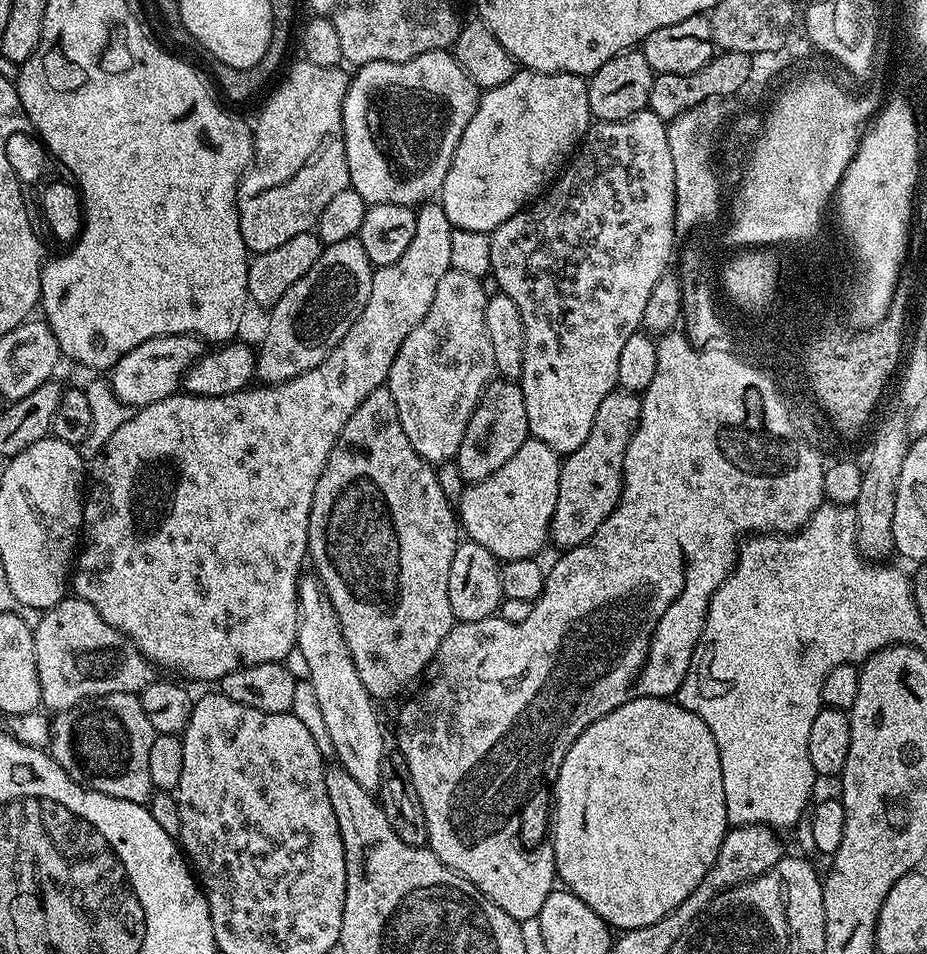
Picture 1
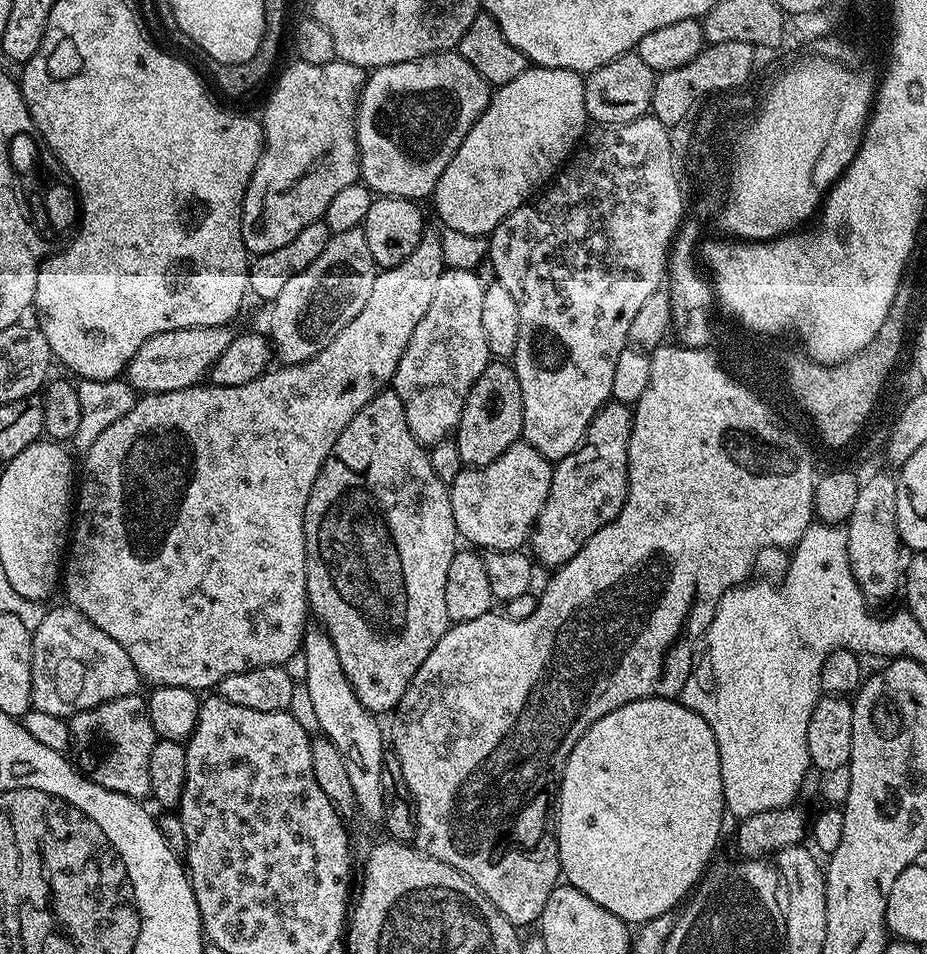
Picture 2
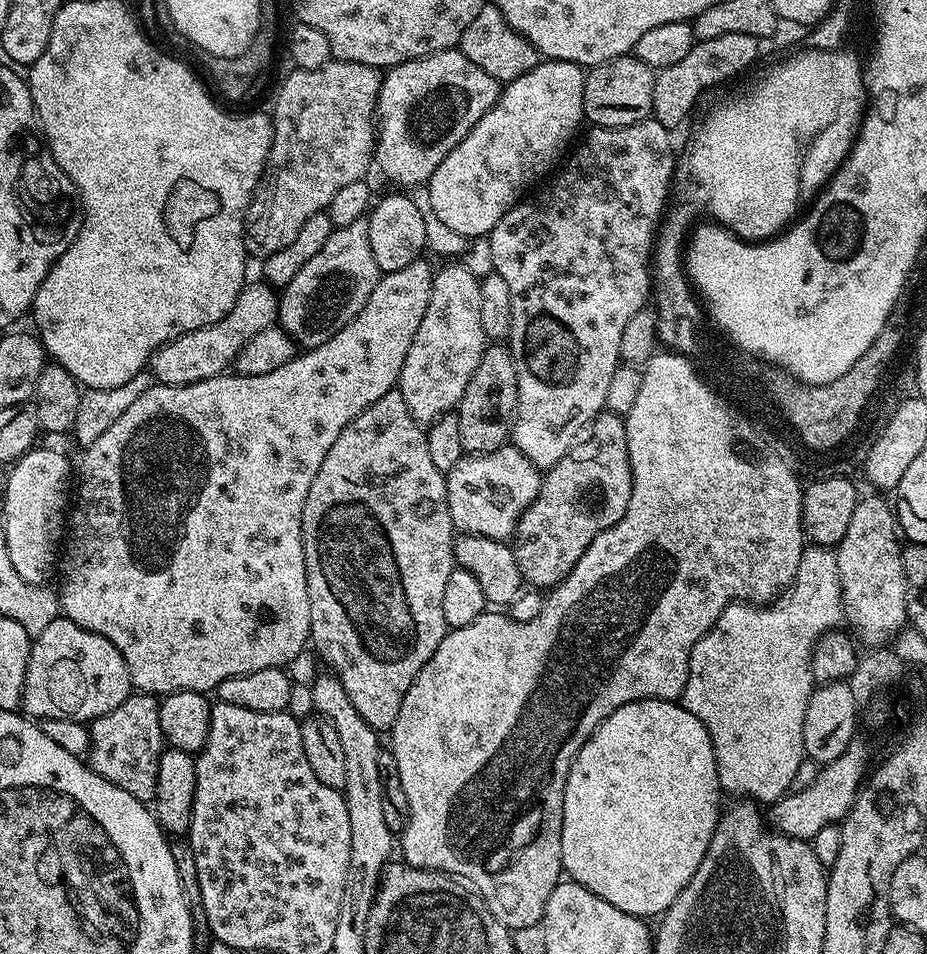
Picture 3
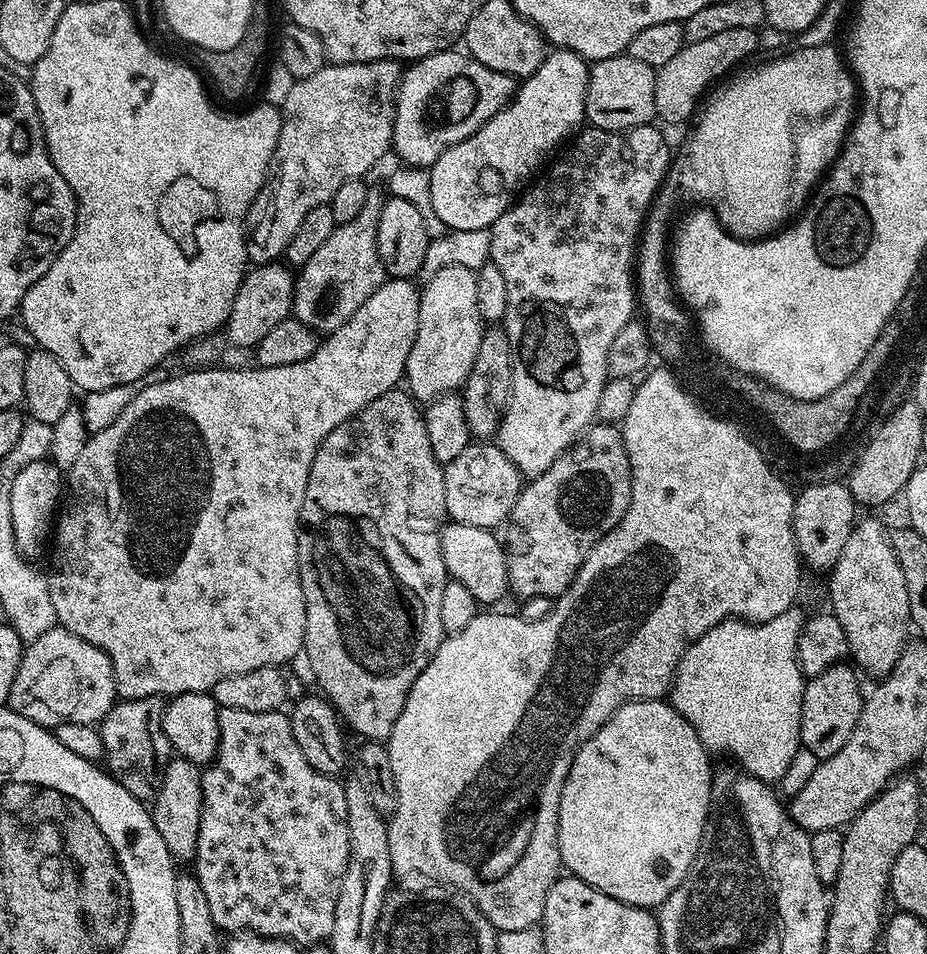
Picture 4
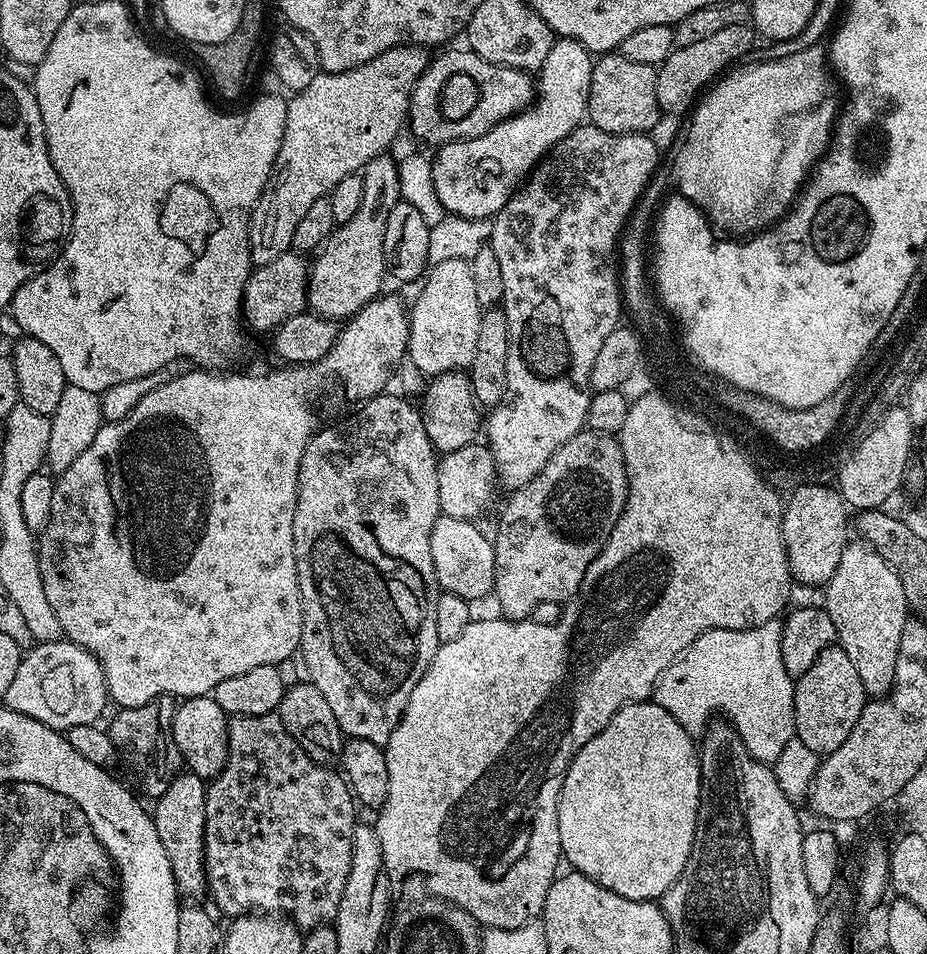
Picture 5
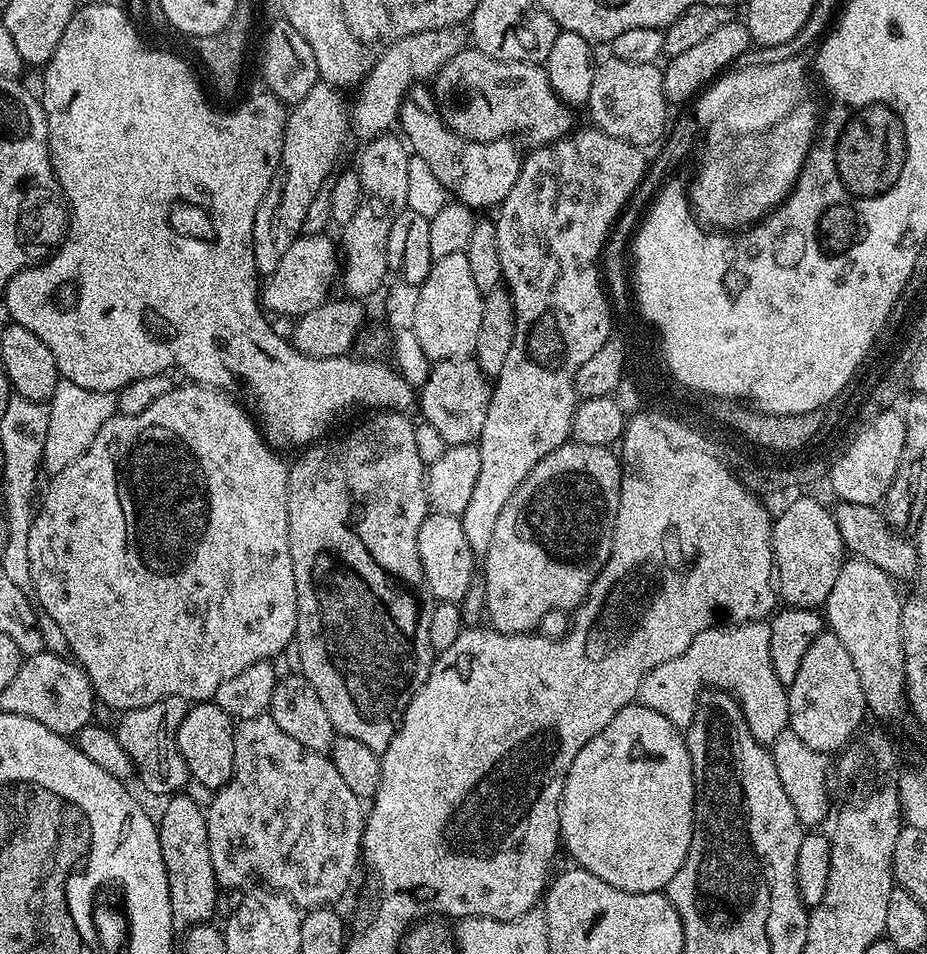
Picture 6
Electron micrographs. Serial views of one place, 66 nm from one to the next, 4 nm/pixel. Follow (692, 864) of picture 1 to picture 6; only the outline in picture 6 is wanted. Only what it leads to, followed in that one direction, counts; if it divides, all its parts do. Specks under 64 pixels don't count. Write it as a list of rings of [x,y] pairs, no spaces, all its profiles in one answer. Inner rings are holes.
[[[633,702],[627,708],[623,708],[582,750],[578,750],[578,758],[568,771],[568,777],[564,783],[564,793],[560,796],[560,838],[563,851],[568,851],[573,856],[579,867],[586,869],[590,874],[602,878],[602,882],[610,882],[610,886],[618,886],[618,890],[627,892],[658,892],[667,889],[668,883],[678,874],[682,862],[688,853],[690,838],[692,837],[692,812],[696,809],[696,795],[694,794],[694,778],[690,766],[690,754],[684,745],[681,729],[675,728],[662,714],[658,714],[649,708],[643,708],[638,702]]]

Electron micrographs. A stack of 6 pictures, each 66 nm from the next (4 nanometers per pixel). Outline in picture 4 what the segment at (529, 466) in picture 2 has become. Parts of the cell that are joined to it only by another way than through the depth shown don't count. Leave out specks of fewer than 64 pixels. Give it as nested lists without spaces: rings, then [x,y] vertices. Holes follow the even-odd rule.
[[[470,442],[450,461],[443,465],[444,470],[444,497],[446,498],[446,516],[449,521],[465,524],[466,526],[478,526],[496,530],[512,515],[512,507],[516,499],[520,497],[522,477],[519,470],[506,458],[506,454],[496,442]]]

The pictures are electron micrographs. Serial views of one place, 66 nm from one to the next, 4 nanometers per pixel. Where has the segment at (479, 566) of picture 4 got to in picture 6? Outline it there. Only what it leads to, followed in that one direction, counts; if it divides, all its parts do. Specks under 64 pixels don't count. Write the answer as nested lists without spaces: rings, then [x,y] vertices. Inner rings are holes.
[[[435,510],[429,511],[428,517],[424,519],[418,530],[418,554],[428,583],[428,590],[433,597],[437,601],[463,601],[464,595],[468,593],[474,582],[472,571],[475,568],[477,571],[478,560],[470,542],[466,542],[466,534],[462,530],[460,517]]]

